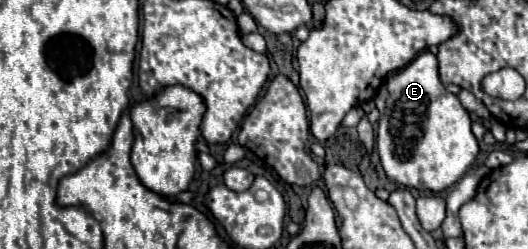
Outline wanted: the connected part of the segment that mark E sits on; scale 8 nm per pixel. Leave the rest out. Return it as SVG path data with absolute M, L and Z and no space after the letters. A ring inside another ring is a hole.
M422 51L406 67L390 75L376 95L380 111L378 153L388 179L402 187L444 191L476 161L478 141L470 131L470 115L458 97L440 81L436 55Z

